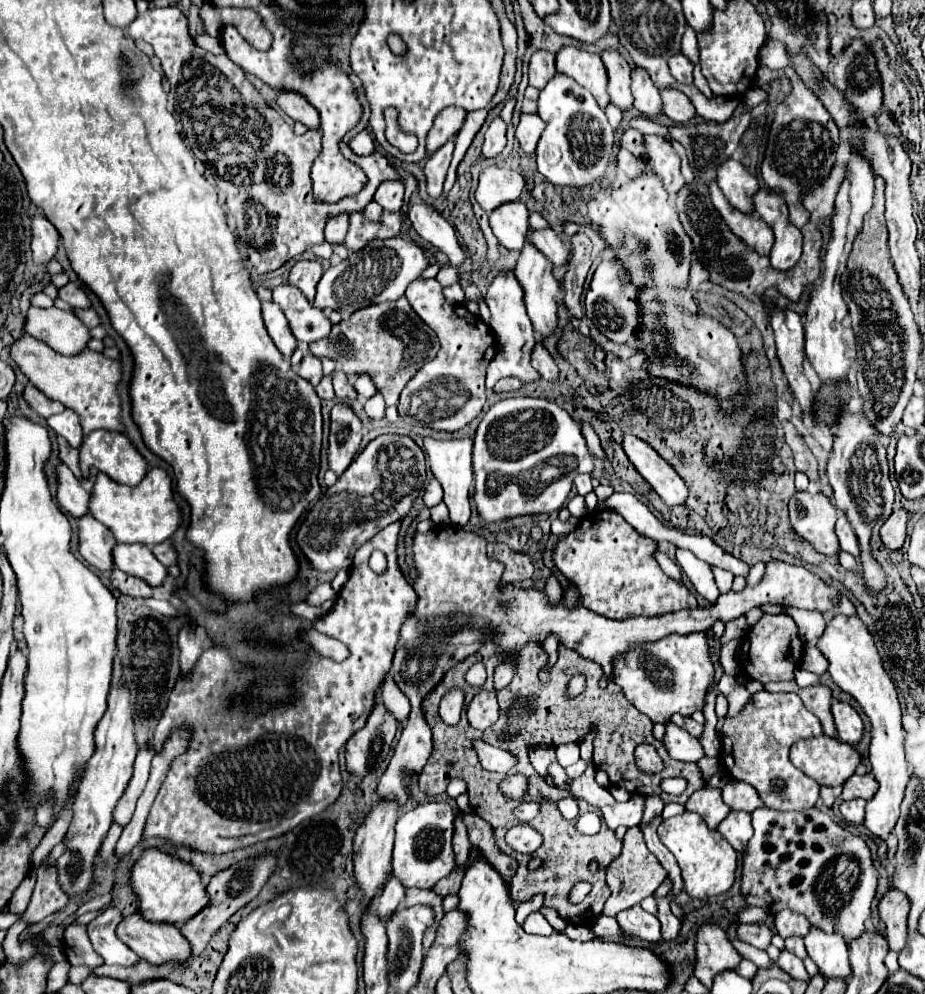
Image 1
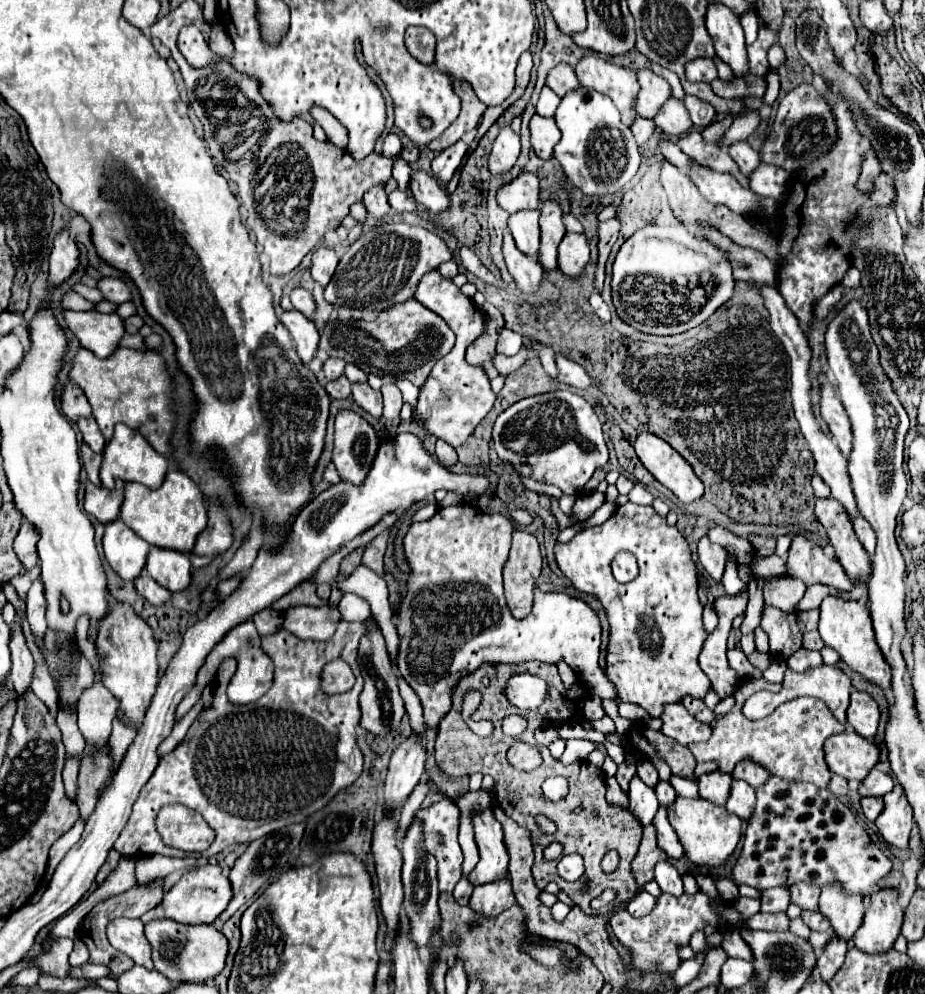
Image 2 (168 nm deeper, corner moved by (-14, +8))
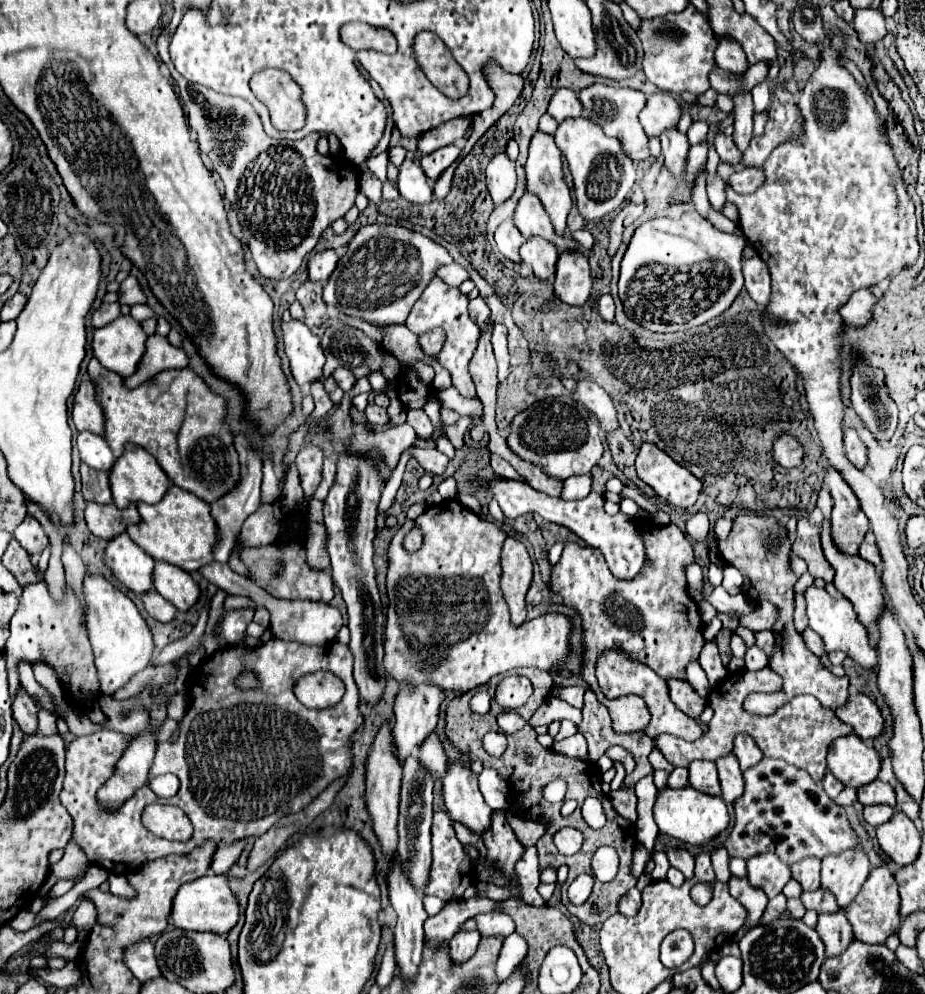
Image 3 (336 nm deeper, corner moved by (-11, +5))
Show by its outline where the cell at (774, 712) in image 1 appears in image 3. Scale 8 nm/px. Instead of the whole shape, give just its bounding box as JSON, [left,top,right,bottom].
[655,668,853,782]

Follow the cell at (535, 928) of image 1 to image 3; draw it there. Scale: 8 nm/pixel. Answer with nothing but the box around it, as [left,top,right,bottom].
[515,846,545,906]

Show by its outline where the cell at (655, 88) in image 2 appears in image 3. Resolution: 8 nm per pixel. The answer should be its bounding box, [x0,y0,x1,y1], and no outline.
[639,94,681,136]

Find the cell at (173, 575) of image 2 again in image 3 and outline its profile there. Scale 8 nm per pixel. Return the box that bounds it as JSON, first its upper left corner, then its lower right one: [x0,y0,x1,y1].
[153,562,201,612]

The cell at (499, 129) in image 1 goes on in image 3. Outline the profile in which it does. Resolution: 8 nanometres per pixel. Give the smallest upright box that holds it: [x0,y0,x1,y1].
[487,154,515,204]

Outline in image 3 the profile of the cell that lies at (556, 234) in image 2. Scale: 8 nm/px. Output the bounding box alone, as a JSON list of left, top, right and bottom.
[525,132,573,232]

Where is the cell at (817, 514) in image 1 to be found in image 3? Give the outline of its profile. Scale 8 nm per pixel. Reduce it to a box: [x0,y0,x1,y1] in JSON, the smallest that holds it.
[821,520,887,632]

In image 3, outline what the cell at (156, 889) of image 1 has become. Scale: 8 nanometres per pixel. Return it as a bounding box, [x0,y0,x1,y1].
[171,876,239,934]

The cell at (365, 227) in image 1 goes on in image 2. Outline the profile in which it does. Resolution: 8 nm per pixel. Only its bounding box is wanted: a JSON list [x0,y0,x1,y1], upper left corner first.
[362,187,390,219]

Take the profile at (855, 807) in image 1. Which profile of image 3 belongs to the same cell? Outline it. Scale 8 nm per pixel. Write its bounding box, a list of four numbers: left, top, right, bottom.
[863,804,893,826]

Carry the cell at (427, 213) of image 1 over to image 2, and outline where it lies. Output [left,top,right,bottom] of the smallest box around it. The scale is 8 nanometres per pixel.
[412,171,452,213]

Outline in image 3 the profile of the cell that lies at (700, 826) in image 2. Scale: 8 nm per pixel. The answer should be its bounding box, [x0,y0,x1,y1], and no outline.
[653,786,729,844]

